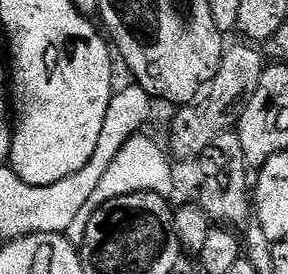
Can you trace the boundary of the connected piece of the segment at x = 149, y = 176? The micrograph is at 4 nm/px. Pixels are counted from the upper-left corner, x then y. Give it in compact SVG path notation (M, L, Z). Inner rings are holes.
M138 135L127 139L127 143L123 143L123 151L119 151L119 155L115 155L111 167L107 167L107 172L103 175L103 179L99 179L99 184L91 194L91 199L87 199L87 204L76 213L75 220L72 221L67 234L72 245L79 247L83 243L85 228L91 215L95 215L95 211L99 211L99 207L111 203L111 199L119 199L136 193L158 193L160 197L172 198L173 169L169 166L170 158L162 146L161 150L151 138L145 136Z

